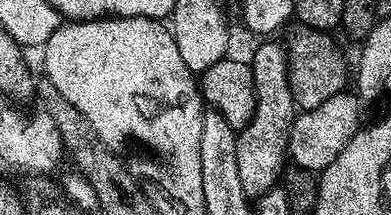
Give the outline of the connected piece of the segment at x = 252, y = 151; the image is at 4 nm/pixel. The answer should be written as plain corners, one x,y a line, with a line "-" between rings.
272,39
265,45
256,49
256,54
250,57
250,64
253,75
253,91
256,95
256,107
253,111
252,120
247,128
239,130
236,138
236,163
238,179
242,185
242,191
249,199
257,199
267,193
277,184
280,177
280,164
286,161
286,134
292,124
294,116
294,102
290,88
289,60
286,56
286,49
283,44
275,45

